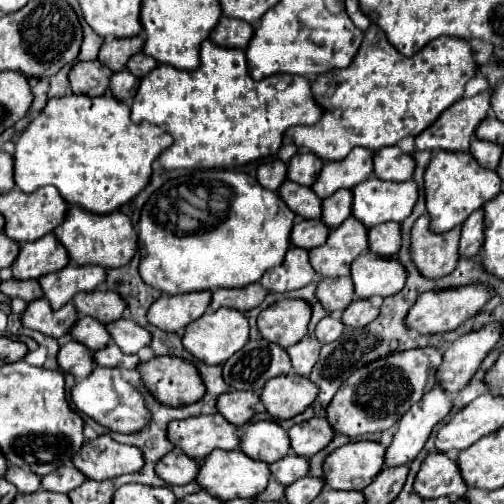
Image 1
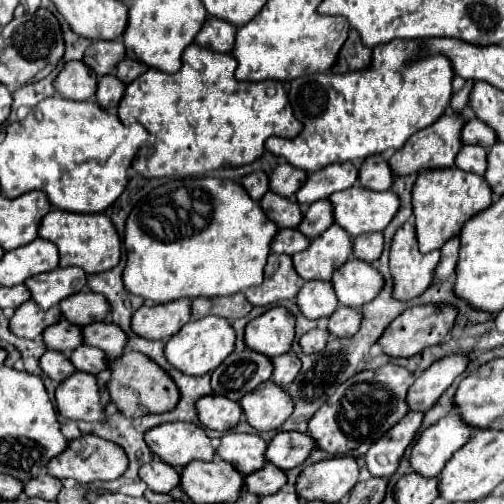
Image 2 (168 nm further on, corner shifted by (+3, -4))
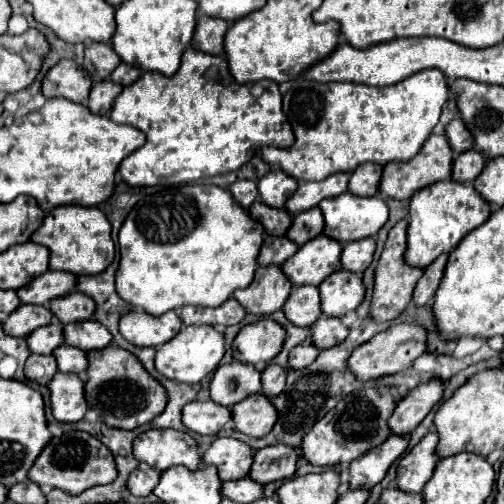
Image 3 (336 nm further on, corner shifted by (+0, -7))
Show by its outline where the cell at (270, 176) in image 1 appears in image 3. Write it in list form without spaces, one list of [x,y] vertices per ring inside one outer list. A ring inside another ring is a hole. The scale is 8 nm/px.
[[[236,180],[228,190],[242,208],[250,208],[250,204],[258,198],[258,188],[250,180]]]

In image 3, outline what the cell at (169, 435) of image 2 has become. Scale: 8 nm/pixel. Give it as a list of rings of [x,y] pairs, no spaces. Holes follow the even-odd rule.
[[[178,430],[142,432],[134,440],[134,456],[160,472],[172,466],[186,466],[196,470],[202,464],[198,442],[188,432]]]

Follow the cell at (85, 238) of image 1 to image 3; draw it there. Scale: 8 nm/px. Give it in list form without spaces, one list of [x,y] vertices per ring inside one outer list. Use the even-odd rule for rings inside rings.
[[[64,206],[54,208],[34,232],[32,240],[50,250],[50,268],[82,274],[100,274],[114,260],[114,242],[110,236],[110,222],[98,208],[76,208]]]

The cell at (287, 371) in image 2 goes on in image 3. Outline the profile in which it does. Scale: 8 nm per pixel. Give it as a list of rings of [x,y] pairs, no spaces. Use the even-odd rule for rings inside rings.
[[[268,364],[264,370],[262,370],[262,392],[268,396],[268,398],[274,398],[278,396],[284,386],[286,386],[286,368],[278,366],[278,364]]]

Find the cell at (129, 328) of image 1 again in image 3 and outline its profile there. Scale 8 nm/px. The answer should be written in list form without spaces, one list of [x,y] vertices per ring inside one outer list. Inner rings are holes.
[[[86,320],[86,322],[76,322],[76,324],[66,324],[64,342],[70,342],[72,346],[90,352],[90,350],[106,348],[112,342],[112,334],[100,322]]]

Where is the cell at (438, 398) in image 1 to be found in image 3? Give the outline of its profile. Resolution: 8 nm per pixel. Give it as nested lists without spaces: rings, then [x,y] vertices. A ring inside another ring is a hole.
[[[390,434],[388,440],[372,452],[360,456],[350,464],[350,488],[374,488],[378,482],[384,480],[388,468],[400,454],[408,448],[408,436],[404,434]]]

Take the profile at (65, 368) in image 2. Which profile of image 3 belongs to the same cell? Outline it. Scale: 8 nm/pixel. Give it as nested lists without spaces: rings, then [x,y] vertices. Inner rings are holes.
[[[30,354],[24,366],[24,374],[28,380],[38,382],[38,384],[48,384],[54,374],[58,372],[56,358],[54,356],[40,356],[40,354]]]

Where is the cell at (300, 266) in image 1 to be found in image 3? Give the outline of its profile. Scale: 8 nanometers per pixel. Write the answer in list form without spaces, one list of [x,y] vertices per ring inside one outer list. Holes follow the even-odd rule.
[[[270,264],[270,266],[260,266],[256,270],[256,280],[248,288],[234,292],[234,298],[252,314],[272,314],[284,306],[290,292],[292,292],[292,282],[288,282],[288,278],[280,266]]]

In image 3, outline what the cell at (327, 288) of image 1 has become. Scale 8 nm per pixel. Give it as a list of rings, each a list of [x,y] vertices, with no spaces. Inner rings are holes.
[[[312,286],[294,288],[288,302],[284,304],[284,312],[288,320],[292,320],[296,326],[312,326],[322,316],[318,288]]]

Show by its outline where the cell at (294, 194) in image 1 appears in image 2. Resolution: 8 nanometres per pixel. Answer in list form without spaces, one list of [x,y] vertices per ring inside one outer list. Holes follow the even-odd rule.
[[[265,193],[265,197],[261,199],[261,209],[263,213],[281,229],[281,227],[297,227],[301,223],[301,211],[297,201],[275,195],[275,193]]]

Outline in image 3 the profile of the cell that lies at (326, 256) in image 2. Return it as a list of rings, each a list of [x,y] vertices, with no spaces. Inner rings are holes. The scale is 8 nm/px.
[[[320,234],[298,248],[298,252],[282,264],[284,274],[296,286],[312,284],[318,286],[332,272],[340,270],[342,244],[326,234]]]

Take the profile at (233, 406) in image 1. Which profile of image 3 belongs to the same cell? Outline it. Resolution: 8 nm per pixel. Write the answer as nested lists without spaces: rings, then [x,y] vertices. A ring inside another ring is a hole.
[[[202,398],[184,406],[182,420],[184,420],[184,426],[192,432],[218,434],[226,426],[226,422],[232,420],[232,412],[228,406]]]

